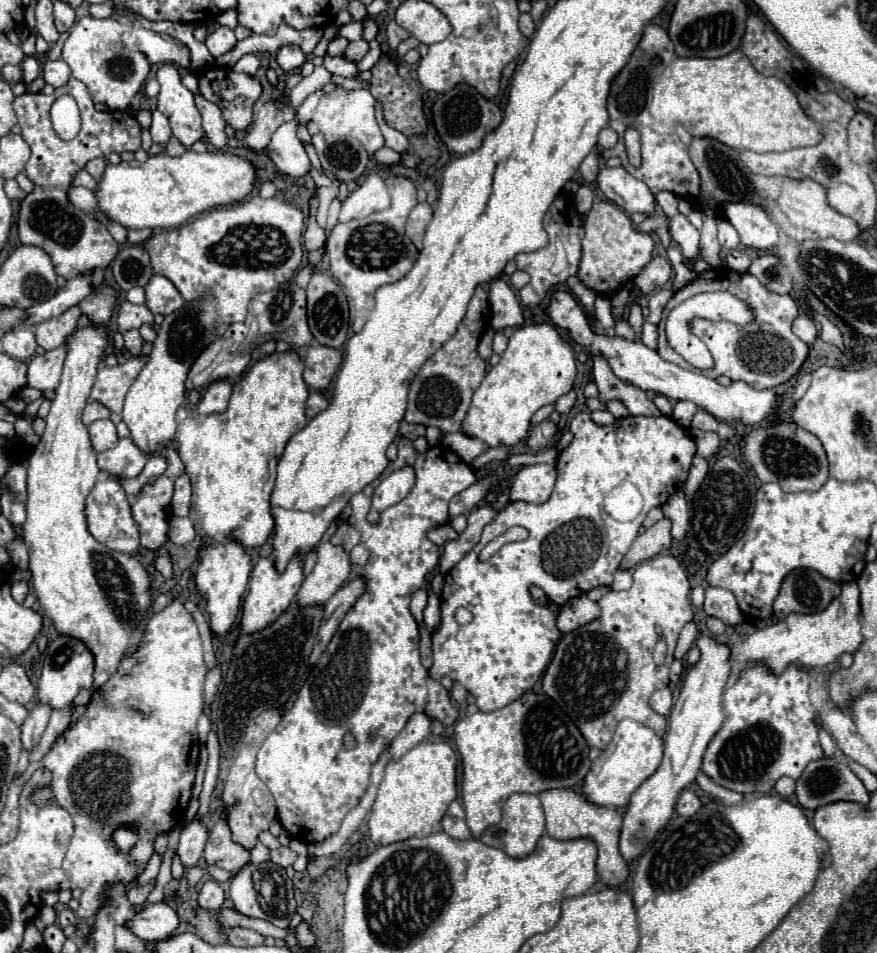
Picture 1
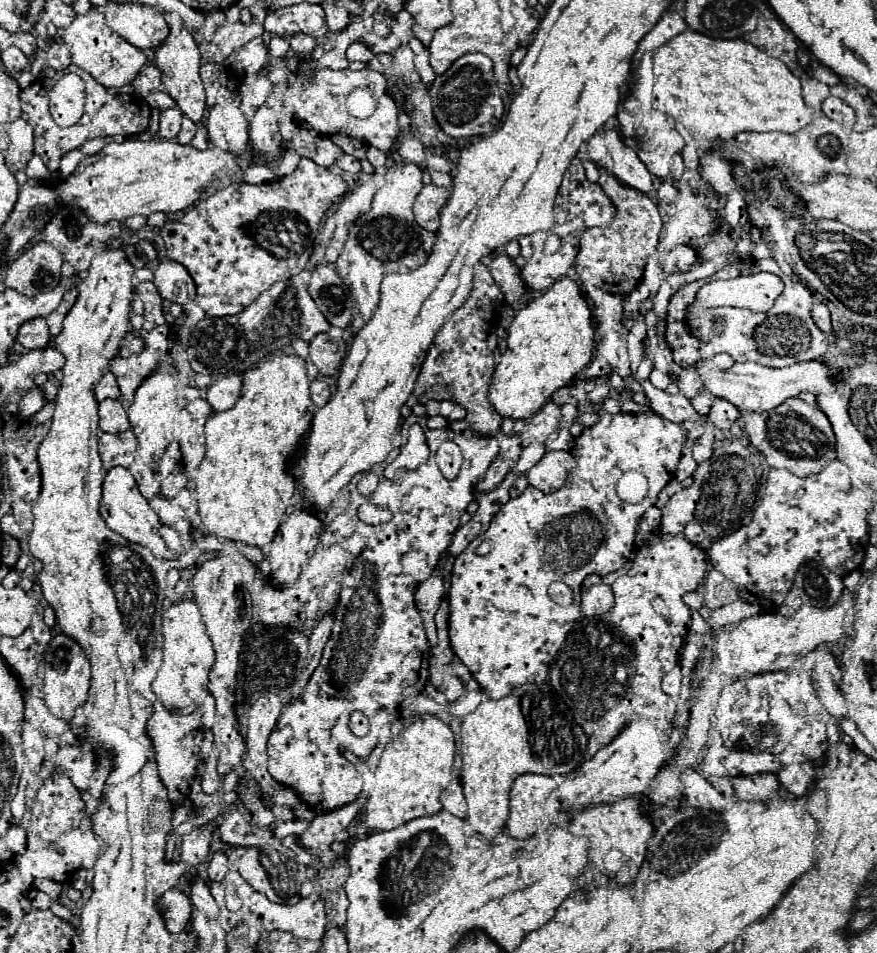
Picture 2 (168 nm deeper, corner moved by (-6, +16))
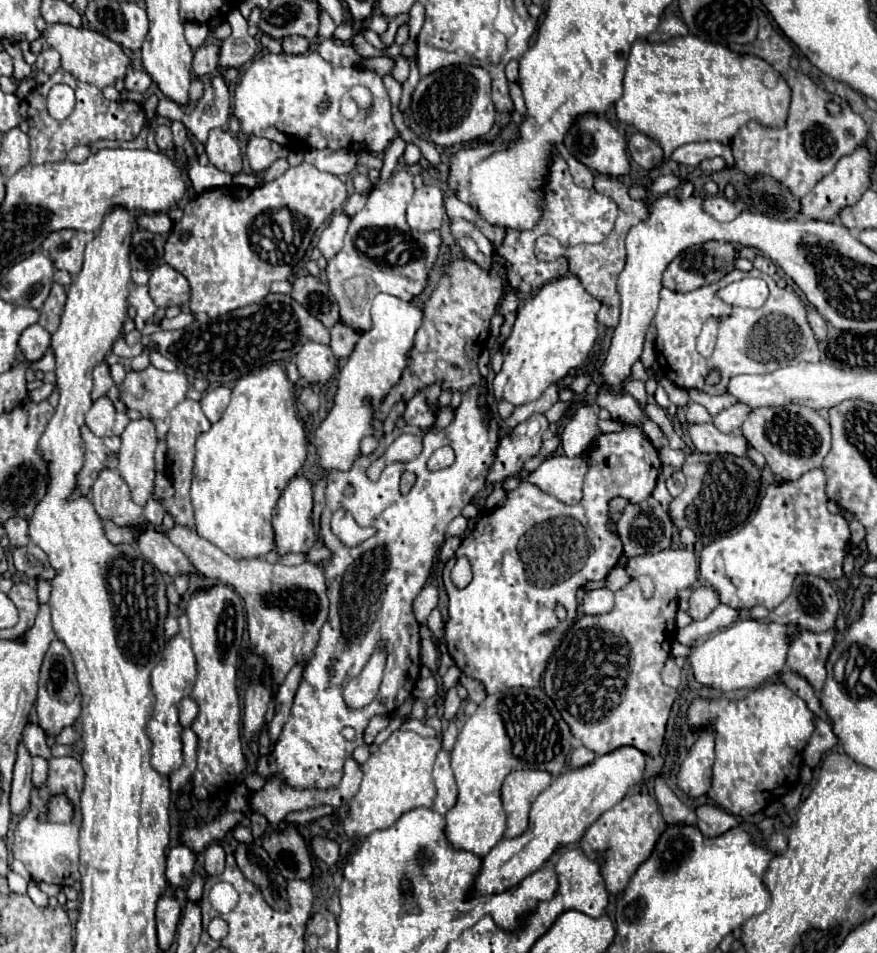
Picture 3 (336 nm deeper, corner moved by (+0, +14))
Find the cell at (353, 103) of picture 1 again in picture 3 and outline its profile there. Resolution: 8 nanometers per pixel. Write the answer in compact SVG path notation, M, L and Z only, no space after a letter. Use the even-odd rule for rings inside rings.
M316 50L294 56L294 54L264 54L246 66L236 88L232 116L238 118L240 130L238 140L248 142L250 136L268 138L288 150L322 150L322 148L346 148L354 152L384 152L394 140L396 126L392 122L390 100L382 78L366 68L350 66L336 68L328 64ZM356 84L366 86L372 92L374 104L364 120L346 120L340 114L342 96ZM330 98L330 108L320 110L318 104Z

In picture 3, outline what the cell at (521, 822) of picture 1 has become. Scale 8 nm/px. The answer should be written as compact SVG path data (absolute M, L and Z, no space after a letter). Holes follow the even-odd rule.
M544 770L510 772L502 784L502 804L508 818L506 838L516 838L528 828L528 812L532 802L552 782L552 776Z

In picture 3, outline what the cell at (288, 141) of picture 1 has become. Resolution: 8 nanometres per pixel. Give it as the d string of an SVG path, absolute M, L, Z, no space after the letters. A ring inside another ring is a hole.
M306 150L304 162L316 166L322 172L336 174L336 176L348 176L356 170L358 158L352 150Z

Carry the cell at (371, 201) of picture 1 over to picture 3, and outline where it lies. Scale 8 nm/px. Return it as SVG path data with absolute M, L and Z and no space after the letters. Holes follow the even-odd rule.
M338 212L332 216L330 224L324 228L320 240L318 240L318 248L322 252L322 256L326 260L334 258L340 248L342 248L342 242L344 242L344 236L346 236L346 228L348 228L348 216L344 212Z

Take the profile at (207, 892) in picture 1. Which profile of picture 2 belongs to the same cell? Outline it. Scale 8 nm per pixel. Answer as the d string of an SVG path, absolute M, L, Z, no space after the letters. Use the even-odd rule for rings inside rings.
M214 854L210 866L208 866L208 880L210 882L222 882L226 872L230 870L230 862L226 860L224 854Z

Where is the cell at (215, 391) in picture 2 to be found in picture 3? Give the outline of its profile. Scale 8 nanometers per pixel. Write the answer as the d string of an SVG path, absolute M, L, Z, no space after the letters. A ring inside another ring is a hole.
M218 386L218 388L208 388L204 394L202 394L202 412L206 414L206 418L214 424L222 418L224 410L228 408L228 402L230 402L230 388L228 386Z

